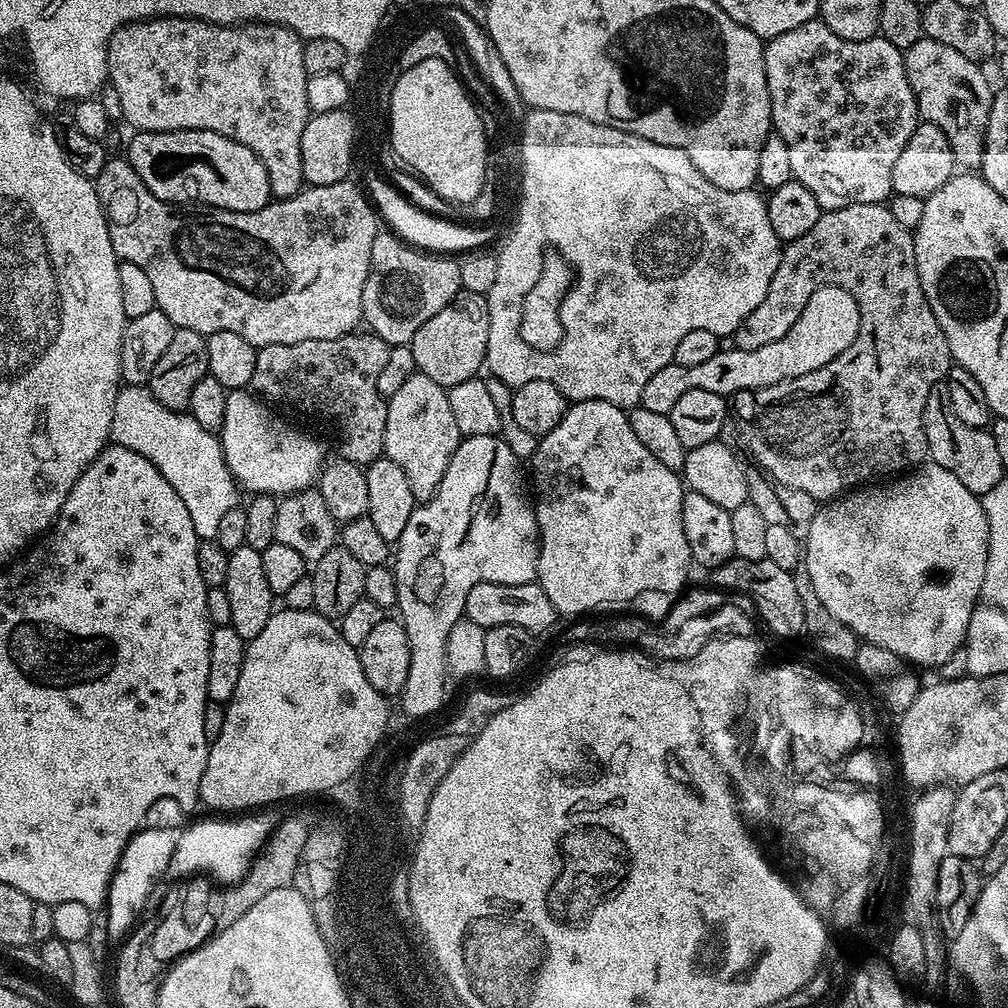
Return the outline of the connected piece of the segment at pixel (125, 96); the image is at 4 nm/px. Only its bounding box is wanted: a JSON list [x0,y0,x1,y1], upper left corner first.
[108,16,309,198]

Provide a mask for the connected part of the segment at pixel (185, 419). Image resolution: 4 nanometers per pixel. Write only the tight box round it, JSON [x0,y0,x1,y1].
[110,384,238,541]

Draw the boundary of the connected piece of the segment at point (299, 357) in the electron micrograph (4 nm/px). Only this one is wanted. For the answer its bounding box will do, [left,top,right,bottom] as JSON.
[251,334,390,466]

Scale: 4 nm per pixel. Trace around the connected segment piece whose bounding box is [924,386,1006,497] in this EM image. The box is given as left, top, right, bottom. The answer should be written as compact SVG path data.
M937 386L930 390L924 411L924 433L931 463L942 466L942 470L950 470L950 474L954 474L954 478L958 478L958 482L962 482L962 486L974 495L984 496L986 490L993 489L1006 475L991 431L966 426L966 422L962 422L950 407L947 387Z

